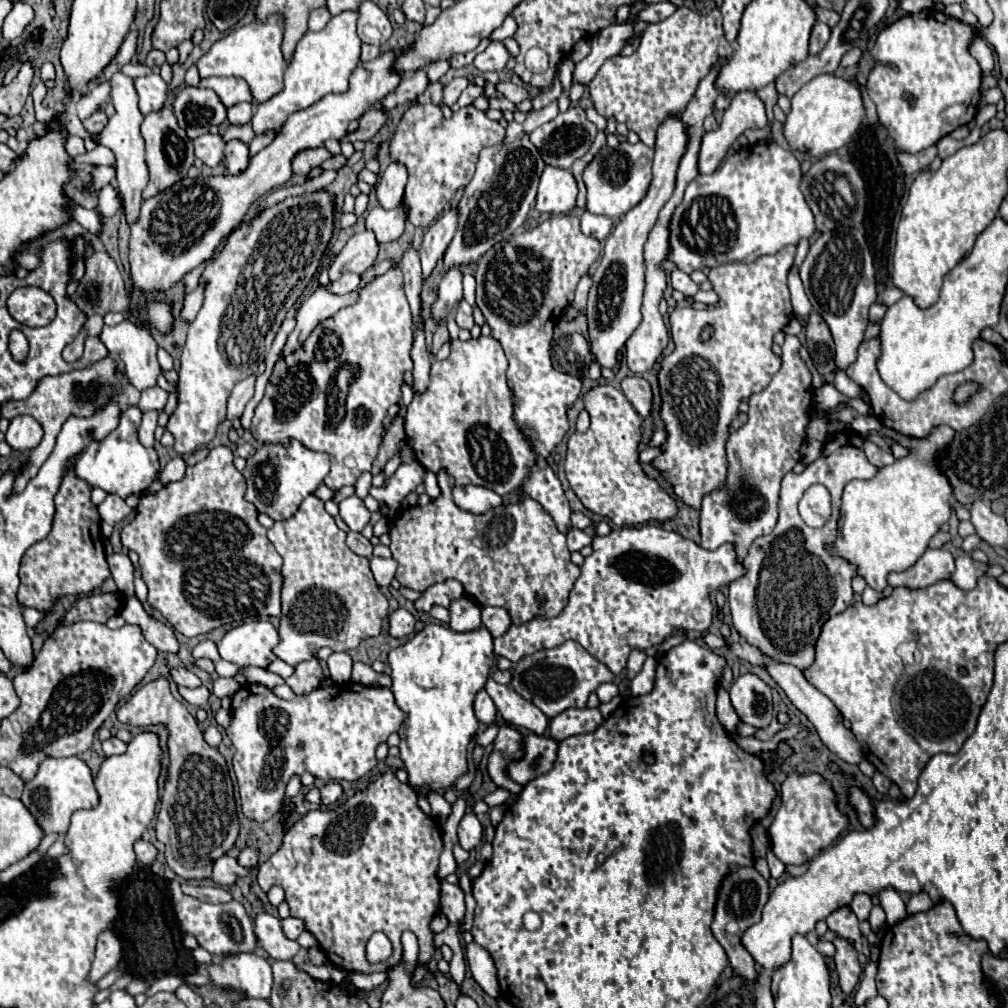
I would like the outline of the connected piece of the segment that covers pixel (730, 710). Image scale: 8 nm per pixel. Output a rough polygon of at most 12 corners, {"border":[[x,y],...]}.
{"border":[[718,690],[716,714],[722,726],[736,734],[740,716],[736,714],[728,692]]}

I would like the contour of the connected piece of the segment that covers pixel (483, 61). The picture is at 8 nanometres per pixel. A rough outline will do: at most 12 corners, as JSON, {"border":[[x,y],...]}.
{"border":[[502,42],[476,54],[480,72],[504,70],[510,54]]}

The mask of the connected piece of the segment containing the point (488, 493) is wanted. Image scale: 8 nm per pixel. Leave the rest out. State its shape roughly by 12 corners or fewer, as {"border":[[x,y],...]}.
{"border":[[484,486],[452,490],[454,504],[484,514],[502,498]]}

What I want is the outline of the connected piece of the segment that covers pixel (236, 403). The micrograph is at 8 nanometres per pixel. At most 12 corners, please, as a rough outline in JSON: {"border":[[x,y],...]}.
{"border":[[266,362],[246,380],[238,382],[228,400],[226,418],[240,418],[254,396],[254,382],[266,370]]}

